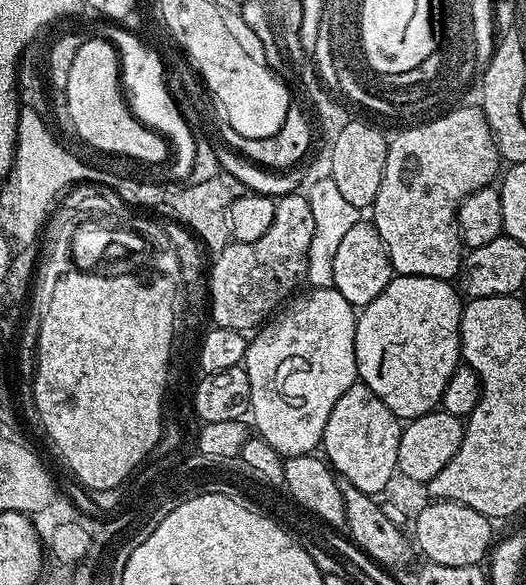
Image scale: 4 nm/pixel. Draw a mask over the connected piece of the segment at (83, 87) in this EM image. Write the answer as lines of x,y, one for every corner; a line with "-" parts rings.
82,39
79,54
71,65
67,77
64,111
69,112
73,128
93,148
101,152
114,152
117,156
130,156
145,164
157,164
167,156
167,141
160,132
142,122
123,95
123,77
119,53
108,39

